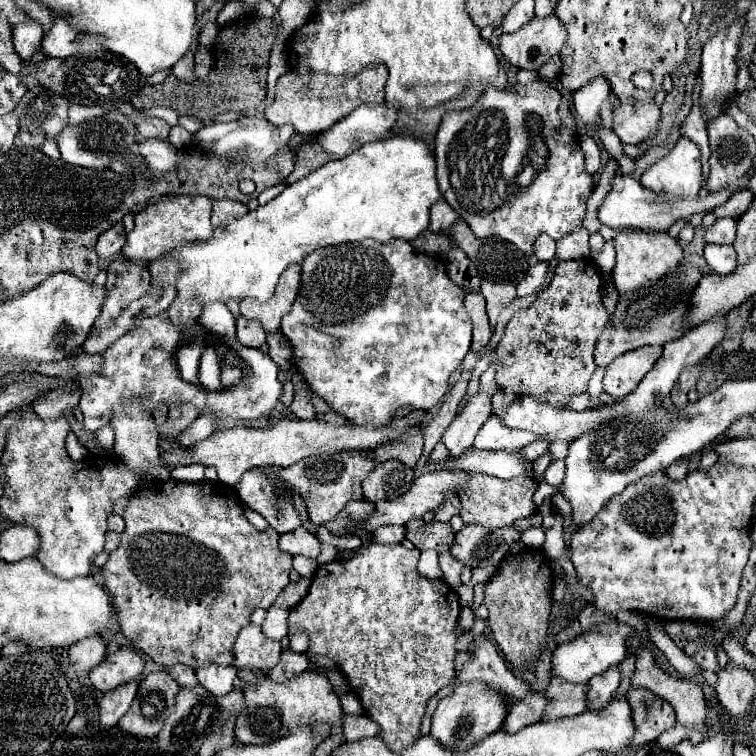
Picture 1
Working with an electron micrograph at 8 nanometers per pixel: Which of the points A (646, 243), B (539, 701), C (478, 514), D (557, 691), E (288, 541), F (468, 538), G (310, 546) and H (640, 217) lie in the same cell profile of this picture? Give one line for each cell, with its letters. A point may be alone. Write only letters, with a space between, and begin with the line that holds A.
A
B
C
D
E G
F
H

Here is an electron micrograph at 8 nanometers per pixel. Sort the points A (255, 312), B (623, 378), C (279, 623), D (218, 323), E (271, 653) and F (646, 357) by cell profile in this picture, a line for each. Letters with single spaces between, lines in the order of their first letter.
A
B F
C
D
E

